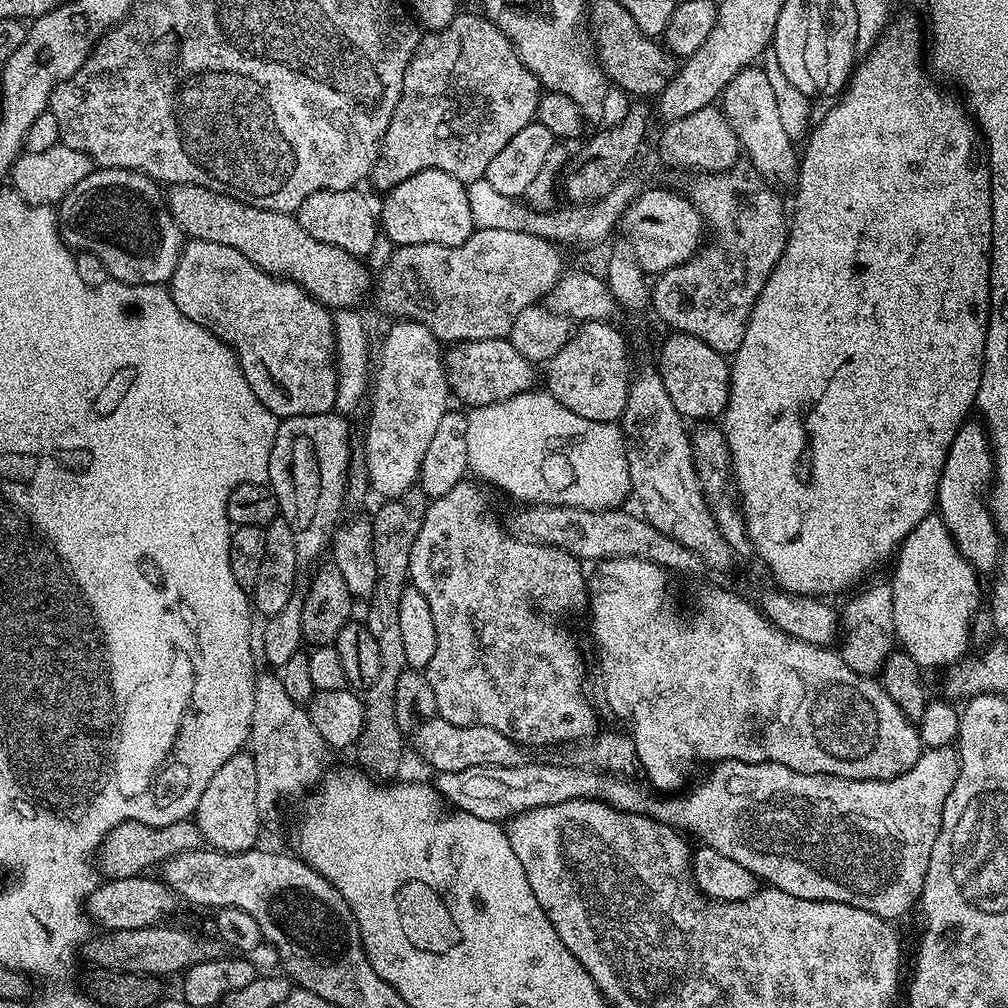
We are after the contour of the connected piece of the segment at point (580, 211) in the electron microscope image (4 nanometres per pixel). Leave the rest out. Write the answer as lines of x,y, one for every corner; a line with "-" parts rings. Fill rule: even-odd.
475,180
473,184
467,185
472,223
476,228
486,230
518,230
518,234
534,234
538,238
551,240
557,246
581,244
584,248
592,248
611,234
624,213
628,211
628,205
640,195
642,184
631,180
616,184
614,190
610,190
610,194
606,194
602,200
579,206
567,206
568,208
557,207
555,210
537,210
523,199
494,190
494,186
490,186
488,180

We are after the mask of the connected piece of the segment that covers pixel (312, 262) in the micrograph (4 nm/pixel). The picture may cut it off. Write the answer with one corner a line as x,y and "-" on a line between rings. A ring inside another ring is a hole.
197,184
171,185
166,192
166,203
185,237
202,242
218,242
238,250
238,254
246,254
250,262
271,276
293,280
329,310
355,309
356,303
368,292
368,264
346,254
346,250
338,250
338,246
310,238
310,234
306,234
306,230
302,230
296,221
295,215
255,208
233,196
212,192
206,186

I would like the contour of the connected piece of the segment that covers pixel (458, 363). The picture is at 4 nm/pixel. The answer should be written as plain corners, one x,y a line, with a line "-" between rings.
462,340
453,344
443,353
444,369
448,375
451,395
469,409
486,406
490,402
502,402
514,398
514,394
533,391
537,387
537,369
518,350
511,340

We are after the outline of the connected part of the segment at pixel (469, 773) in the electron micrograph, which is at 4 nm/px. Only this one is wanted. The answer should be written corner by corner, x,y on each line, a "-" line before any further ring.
955,747
930,748
921,751
918,762
914,762
914,766
910,766
910,770
906,770
889,780
847,780
841,776
819,776
813,772
795,772
781,764
751,764
737,760
721,760
713,768
716,769
693,792
686,793
687,791
685,791
683,794
665,796
653,794
647,787
644,787
645,789
639,788
627,775
602,772
599,768
577,768
571,762
565,762
565,764
531,764
531,762
525,762
518,766
470,766
470,770
436,772
434,787
445,801
449,800
456,807
453,809
466,814
474,814
474,818
486,818
497,822
507,822
522,812
529,812
535,808
550,806
567,800
601,800
602,803
610,805
611,808
617,808
620,812
636,812
639,816
649,816
652,820
662,822
677,831
686,834
693,832
700,838
699,843
703,847
718,850
718,854
726,854
726,858
734,858
734,862
738,862
738,866
746,866
746,870
750,870
750,874
754,874
757,881
782,890
786,894
794,894
794,898
842,902
846,906
854,906
858,910
870,910
870,914
878,914
878,918
883,920
896,922
899,916
904,916
911,908
913,911
917,907
924,889
926,870
930,866
930,854
934,850
934,842
938,838
938,830
942,826
942,810
946,806
946,798
958,778
960,758

